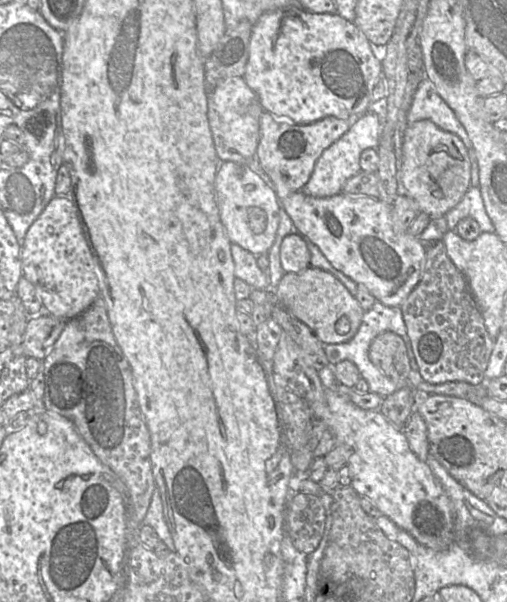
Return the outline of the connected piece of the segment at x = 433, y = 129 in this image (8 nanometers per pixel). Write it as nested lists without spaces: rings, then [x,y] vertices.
[[[419,120],[407,124],[401,148],[398,169],[398,194],[412,198],[420,212],[428,214],[431,219],[444,216],[455,207],[470,187],[471,162],[463,141],[455,134],[444,131],[430,120]]]

